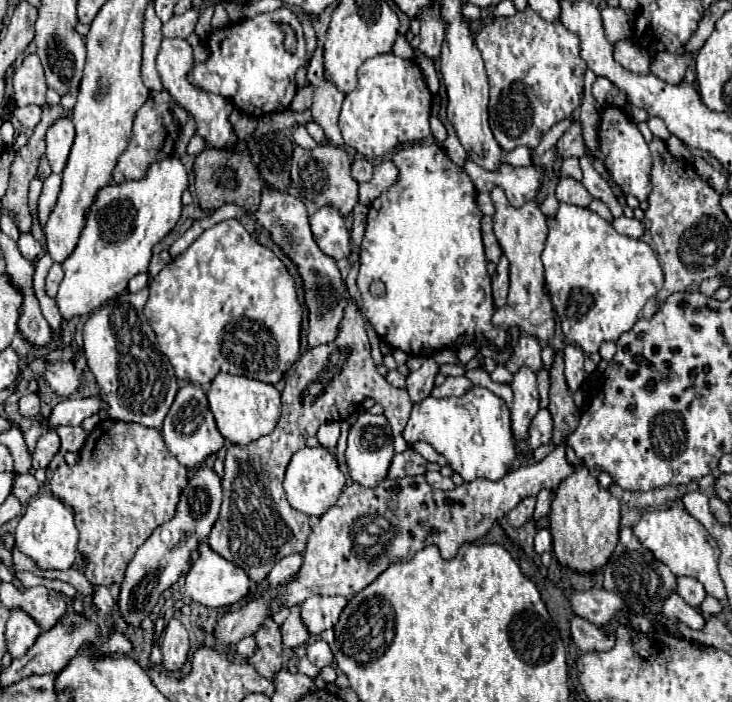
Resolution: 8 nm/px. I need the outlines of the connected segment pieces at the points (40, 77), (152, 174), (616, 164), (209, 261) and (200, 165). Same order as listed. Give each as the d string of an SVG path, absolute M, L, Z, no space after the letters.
M27 55L13 77L15 105L23 107L23 105L33 103L33 105L43 107L45 105L45 91L47 91L47 83L45 83L41 61L37 55Z
M165 157L149 165L143 179L117 185L109 183L97 191L93 205L85 213L85 227L79 243L63 261L65 277L55 297L63 319L99 309L105 301L121 295L131 277L147 273L151 249L171 233L181 219L181 195L187 185L189 179L183 163L177 157Z
M605 107L601 111L599 121L599 145L605 157L605 165L613 175L613 181L621 187L623 193L635 195L639 201L645 201L651 187L649 187L649 175L651 175L651 153L649 147L637 129L637 125L631 121L631 117L617 107Z
M227 219L203 231L197 241L171 263L149 285L145 315L157 335L159 349L175 369L175 377L187 383L211 383L219 371L245 375L275 385L299 357L301 307L295 283L285 265L251 237L237 219Z
M205 149L201 155L197 155L195 161L195 193L199 199L199 207L205 213L213 213L215 209L235 203L243 207L249 215L253 215L259 207L261 197L261 177L251 163L249 153L233 153L233 151L221 151L221 149Z

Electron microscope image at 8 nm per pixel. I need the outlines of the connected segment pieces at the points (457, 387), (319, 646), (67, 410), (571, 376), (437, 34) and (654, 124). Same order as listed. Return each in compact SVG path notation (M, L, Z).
M447 377L443 385L435 385L431 391L431 397L443 399L453 395L463 395L471 387L471 381L467 377Z
M317 639L313 643L307 643L307 657L317 669L321 669L325 665L331 665L331 661L333 661L333 653L331 653L329 645L321 639Z
M89 397L89 399L65 399L59 405L55 405L51 417L49 417L49 427L55 425L81 425L83 419L97 415L101 409L105 409L105 397Z
M567 345L563 351L563 359L565 359L565 379L569 385L569 391L575 393L579 391L581 383L585 381L585 369L583 369L583 351L575 345Z
M431 9L431 11L423 13L419 23L421 23L421 45L419 45L419 51L425 53L431 61L437 61L439 55L441 55L445 23L439 19L437 9Z
M651 117L647 123L649 123L649 129L651 129L651 133L653 133L655 137L661 137L661 141L667 141L667 139L671 137L669 129L665 127L665 123L663 123L661 119L657 119L657 117Z

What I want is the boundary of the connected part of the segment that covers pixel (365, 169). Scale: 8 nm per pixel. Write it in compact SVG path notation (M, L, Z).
M357 159L357 161L353 161L353 165L351 165L351 173L353 173L353 179L355 179L357 183L369 181L369 179L371 179L371 173L373 173L373 165L371 165L367 159Z

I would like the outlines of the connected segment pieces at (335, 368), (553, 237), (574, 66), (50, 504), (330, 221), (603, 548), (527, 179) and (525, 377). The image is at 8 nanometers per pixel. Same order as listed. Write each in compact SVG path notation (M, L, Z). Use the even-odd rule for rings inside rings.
M349 301L337 339L329 345L305 351L297 361L293 375L287 377L287 385L281 393L281 419L275 431L245 447L249 459L243 459L243 447L239 445L231 445L227 449L225 477L221 479L223 503L219 519L209 533L209 547L227 561L245 569L255 583L263 581L279 559L303 553L311 533L309 517L289 505L283 489L285 469L293 453L305 447L307 437L315 435L323 423L347 419L367 397L383 405L392 434L401 435L413 407L411 397L405 389L391 387L385 377L377 373L363 317L355 303Z
M559 203L559 209L553 217L547 217L549 237L543 249L545 265L545 287L551 295L553 309L561 319L561 329L571 343L577 343L587 355L599 351L601 343L617 341L627 333L639 319L639 311L649 297L655 297L663 287L663 273L653 249L641 241L621 235L613 229L611 223L601 219L595 211L587 207L577 207L571 203Z
M525 9L515 13L513 17L495 17L493 23L485 25L475 37L477 47L483 55L485 69L489 75L491 101L489 101L489 125L491 131L501 145L501 149L511 151L519 145L535 149L541 137L559 121L569 117L579 105L583 97L583 75L587 71L585 63L579 57L579 39L569 33L557 21L541 19L533 9Z
M39 495L35 497L27 507L25 513L19 519L17 531L15 531L15 545L37 561L43 569L69 569L73 567L77 559L77 527L73 509L67 507L59 497L55 495Z
M331 205L321 207L315 211L315 215L311 215L309 221L313 237L325 255L341 259L351 253L353 247L349 241L349 231L339 209L333 209Z
M567 445L567 461L573 465L573 473L555 487L549 513L549 529L553 535L553 553L561 565L579 573L593 573L603 569L619 539L619 499L607 489L599 487L597 479L579 461L573 449Z
M467 161L463 169L471 177L477 191L491 191L493 187L501 187L505 191L509 203L515 207L521 207L527 201L533 201L535 193L539 189L541 171L533 165L513 167L513 165L501 163L499 169L487 171L487 169L479 167L477 163Z
M521 367L513 375L513 407L511 407L511 427L515 439L523 439L527 435L531 419L539 411L539 393L537 393L537 375L531 369Z

